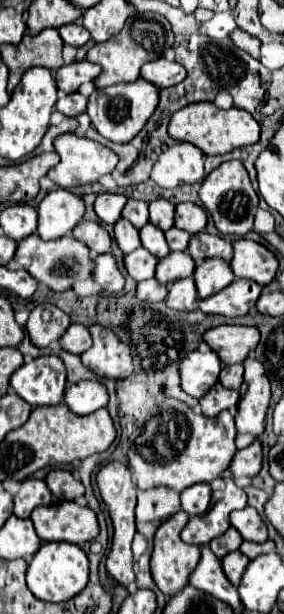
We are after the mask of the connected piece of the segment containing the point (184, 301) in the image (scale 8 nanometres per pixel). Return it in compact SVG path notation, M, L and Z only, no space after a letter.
M181 278L171 284L165 304L173 310L195 310L195 298L197 290L193 278Z

